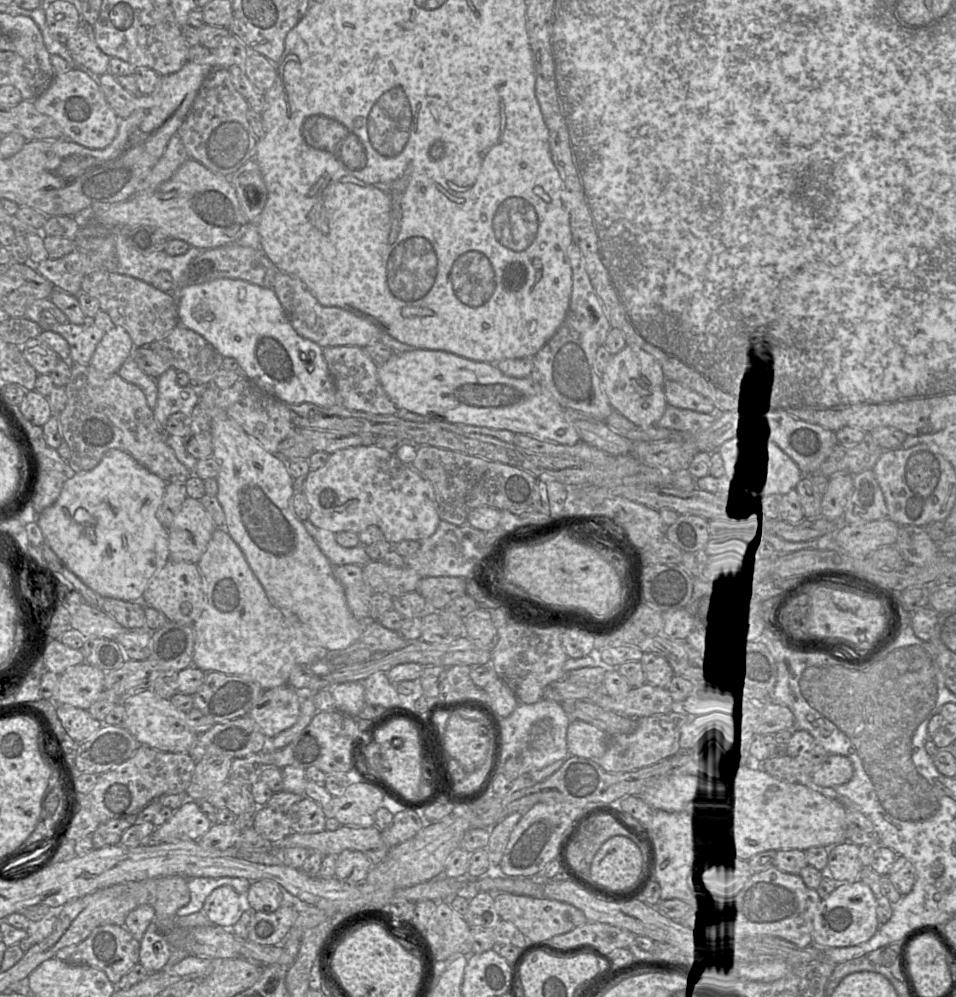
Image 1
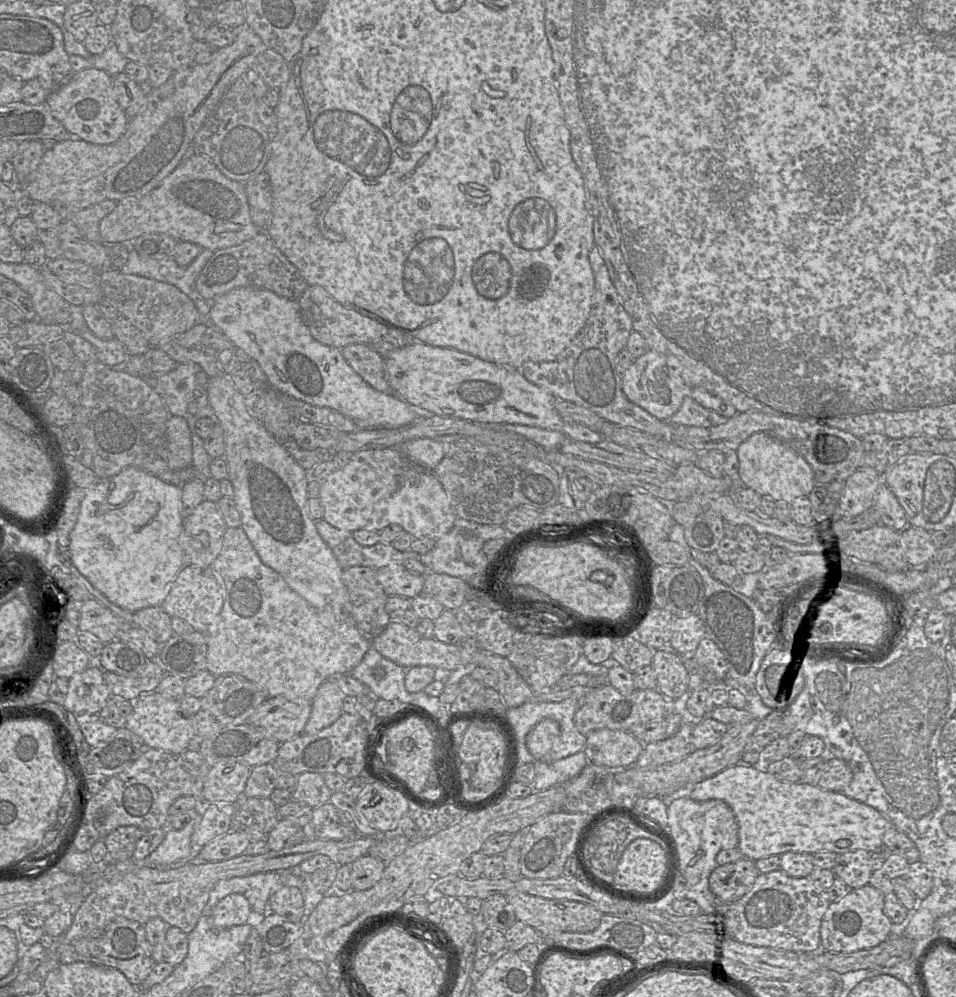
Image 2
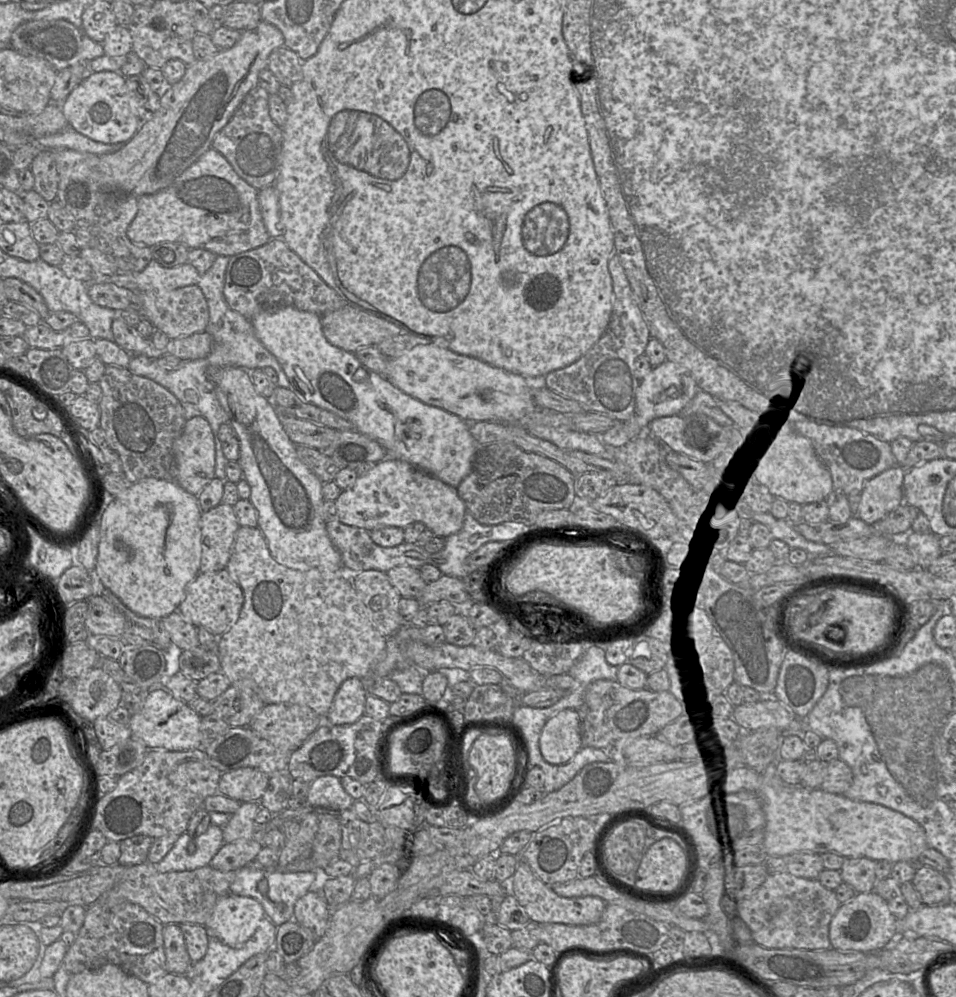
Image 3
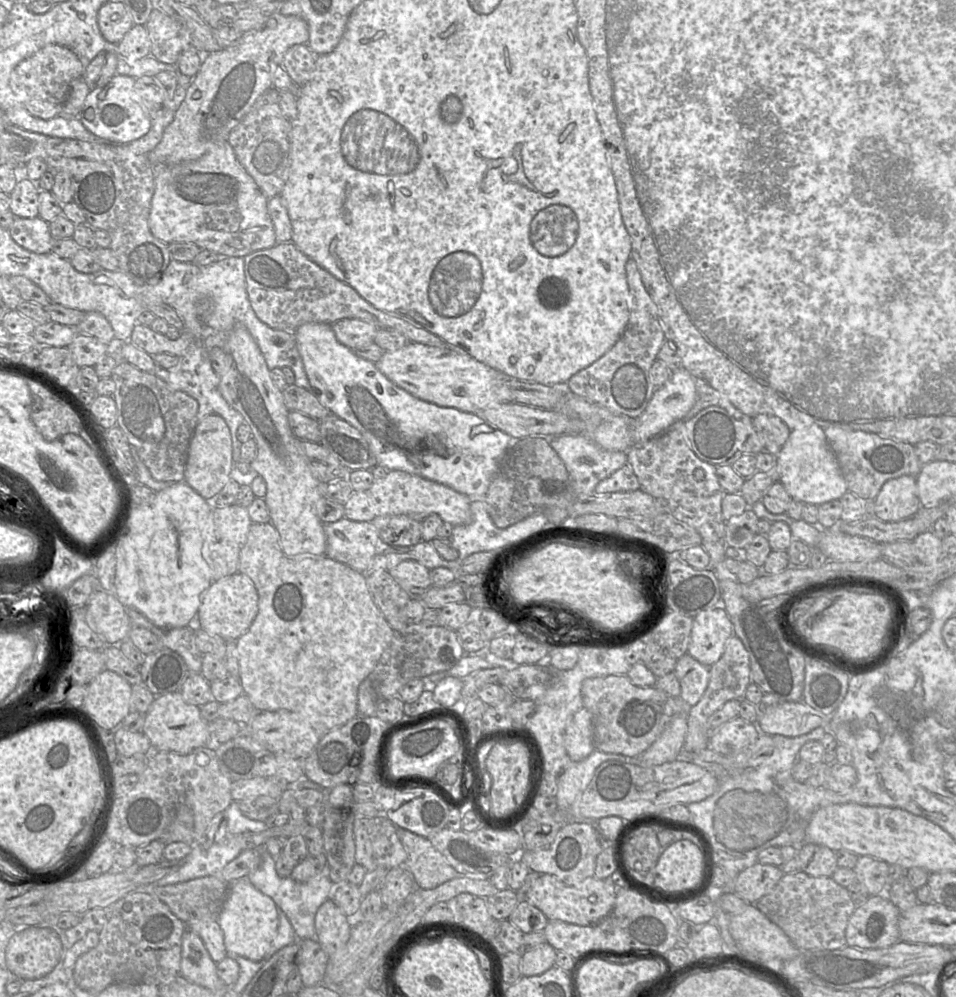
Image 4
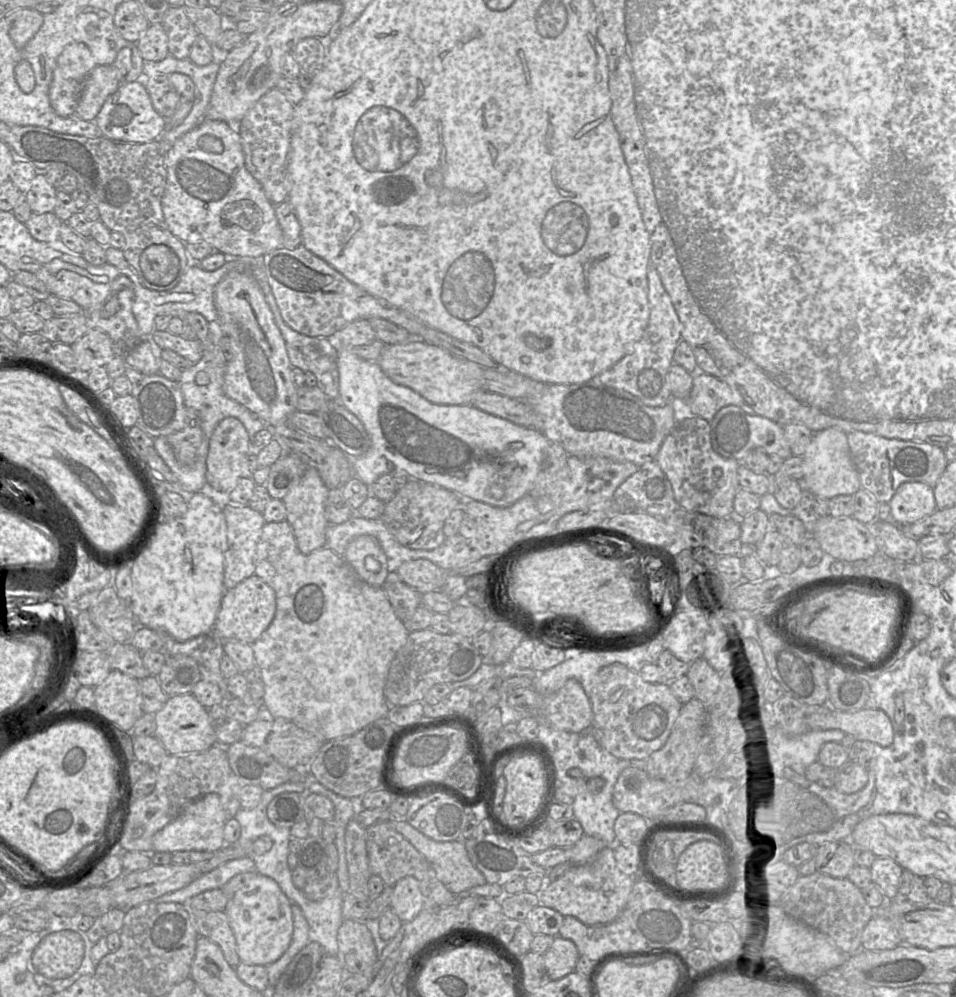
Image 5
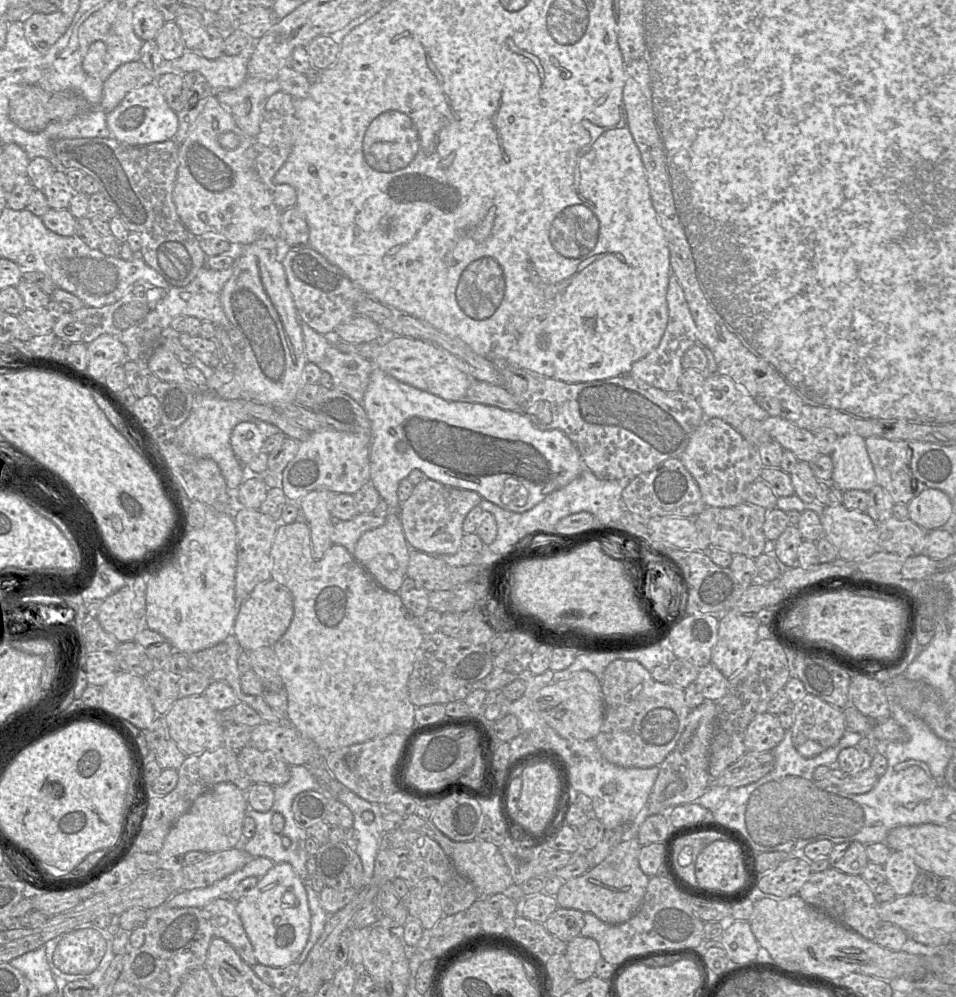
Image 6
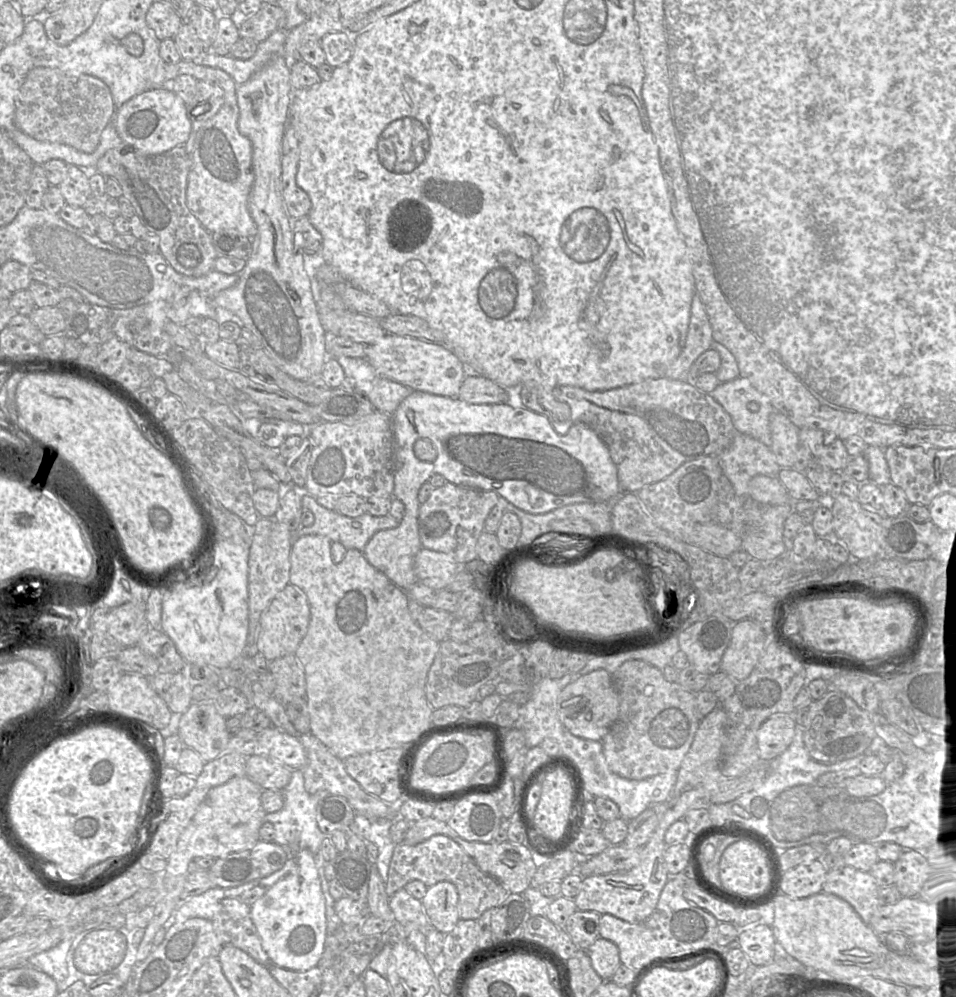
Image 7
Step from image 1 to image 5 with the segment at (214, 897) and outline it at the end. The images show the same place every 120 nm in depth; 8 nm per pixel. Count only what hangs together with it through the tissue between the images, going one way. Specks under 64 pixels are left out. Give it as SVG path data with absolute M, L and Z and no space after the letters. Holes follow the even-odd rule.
M260 874L230 898L224 911L235 936L241 962L268 965L286 952L293 935L292 905L274 879Z

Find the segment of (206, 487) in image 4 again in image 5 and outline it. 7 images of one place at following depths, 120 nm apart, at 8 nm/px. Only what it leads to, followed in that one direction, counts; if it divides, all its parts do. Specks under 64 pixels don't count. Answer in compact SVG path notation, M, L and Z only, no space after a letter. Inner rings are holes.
M234 417L218 423L209 440L206 457L206 482L212 488L229 492L240 478L252 478L247 465L251 438Z

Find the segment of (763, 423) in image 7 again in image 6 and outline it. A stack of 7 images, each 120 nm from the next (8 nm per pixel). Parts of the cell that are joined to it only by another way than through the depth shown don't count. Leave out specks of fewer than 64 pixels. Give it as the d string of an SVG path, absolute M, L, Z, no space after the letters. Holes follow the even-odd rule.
M706 375L703 391L695 397L706 418L721 419L734 427L745 419L760 421L769 417L742 385L727 376Z

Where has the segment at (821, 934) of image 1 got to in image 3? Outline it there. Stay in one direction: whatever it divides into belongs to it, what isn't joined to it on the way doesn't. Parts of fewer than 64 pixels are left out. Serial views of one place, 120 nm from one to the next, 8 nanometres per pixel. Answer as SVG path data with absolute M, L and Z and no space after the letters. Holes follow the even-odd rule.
M876 892L858 893L848 903L841 904L831 919L829 939L831 948L860 952L877 952L891 945L899 934L899 920L890 912L886 901Z

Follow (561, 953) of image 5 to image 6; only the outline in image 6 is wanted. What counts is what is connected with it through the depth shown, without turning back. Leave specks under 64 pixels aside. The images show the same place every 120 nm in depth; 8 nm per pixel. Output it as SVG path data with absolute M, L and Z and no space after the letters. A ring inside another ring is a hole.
M581 935L567 942L564 954L578 981L593 977L596 965L602 959L598 943Z

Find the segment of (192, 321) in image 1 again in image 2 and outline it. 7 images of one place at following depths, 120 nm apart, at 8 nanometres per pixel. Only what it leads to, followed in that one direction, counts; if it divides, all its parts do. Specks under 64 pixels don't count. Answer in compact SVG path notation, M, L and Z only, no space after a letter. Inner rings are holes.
M247 286L210 302L209 323L260 365L269 385L278 393L335 410L351 419L359 429L398 428L429 415L392 393L375 390L348 365L341 349L315 340L301 319L297 300Z

